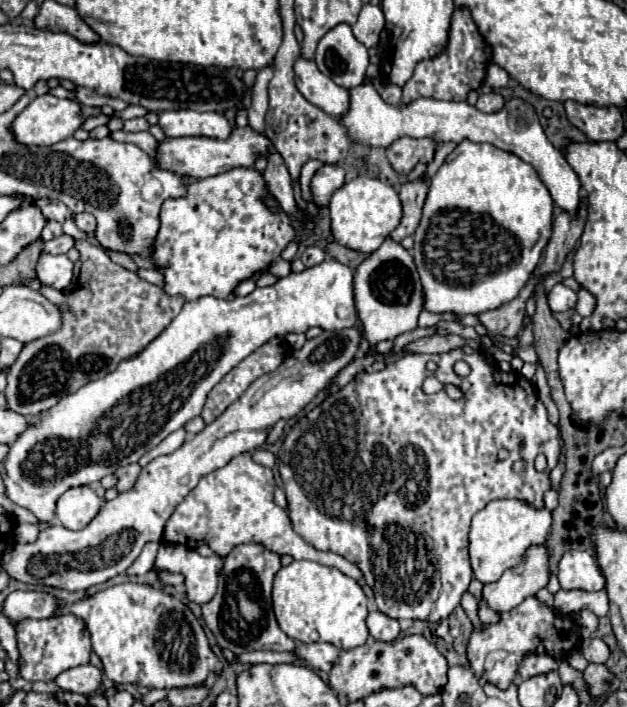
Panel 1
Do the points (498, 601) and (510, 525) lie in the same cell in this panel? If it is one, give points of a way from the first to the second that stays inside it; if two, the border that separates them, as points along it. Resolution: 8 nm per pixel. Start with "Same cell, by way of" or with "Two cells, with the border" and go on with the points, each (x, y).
Two cells, with the border (484, 584), (496, 582), (506, 570), (518, 567), (524, 559), (528, 548), (545, 545)

